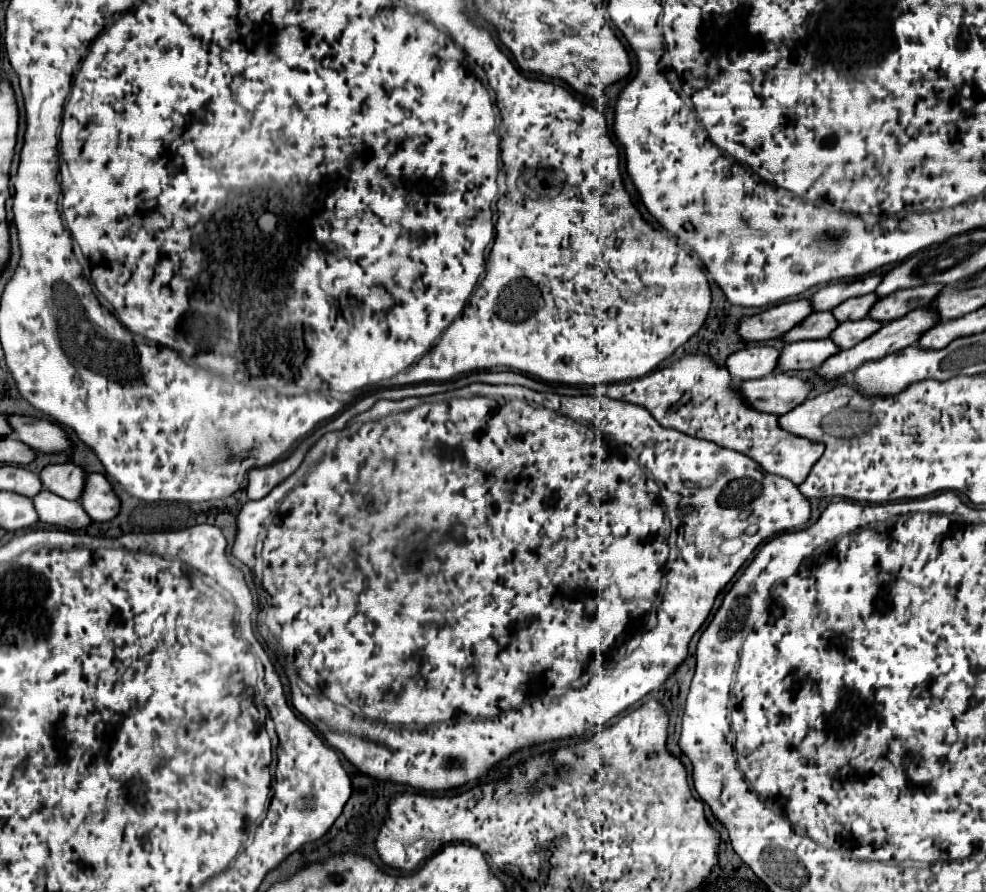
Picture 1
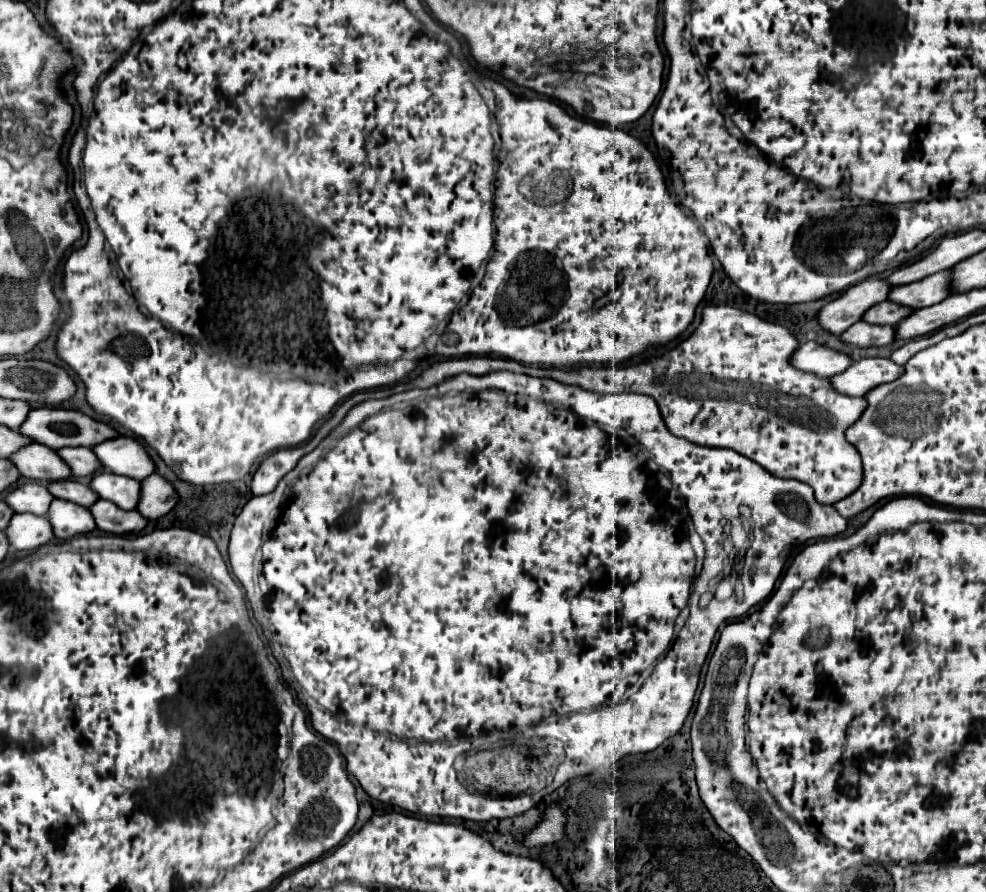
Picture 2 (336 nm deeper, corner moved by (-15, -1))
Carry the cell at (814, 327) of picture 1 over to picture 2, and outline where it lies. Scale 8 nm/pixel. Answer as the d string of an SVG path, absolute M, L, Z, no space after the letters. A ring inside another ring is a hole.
M880 302L874 304L872 308L868 308L862 316L864 322L868 324L880 324L880 326L896 326L904 316L908 316L912 310L904 308L900 304L892 304L892 302Z

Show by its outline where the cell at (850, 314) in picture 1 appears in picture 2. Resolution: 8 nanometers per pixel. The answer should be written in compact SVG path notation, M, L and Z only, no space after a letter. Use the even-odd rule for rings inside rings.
M946 270L912 284L892 288L888 294L888 300L916 310L916 308L926 308L944 300L948 296L948 288L950 288L950 272Z

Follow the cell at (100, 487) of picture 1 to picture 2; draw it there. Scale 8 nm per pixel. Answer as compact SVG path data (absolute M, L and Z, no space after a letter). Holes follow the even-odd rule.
M150 474L148 478L142 480L140 500L138 500L136 510L146 520L156 520L156 518L168 514L176 502L178 502L178 494L172 488L172 484L168 484L158 474Z

